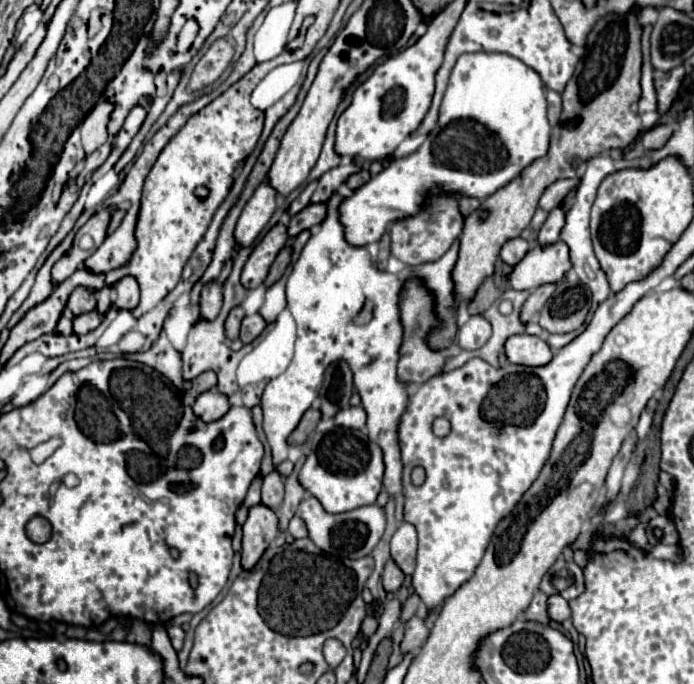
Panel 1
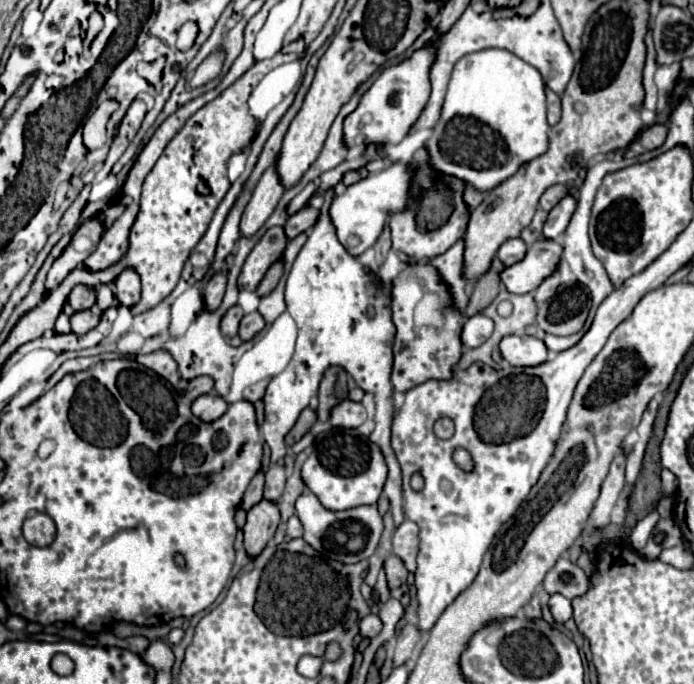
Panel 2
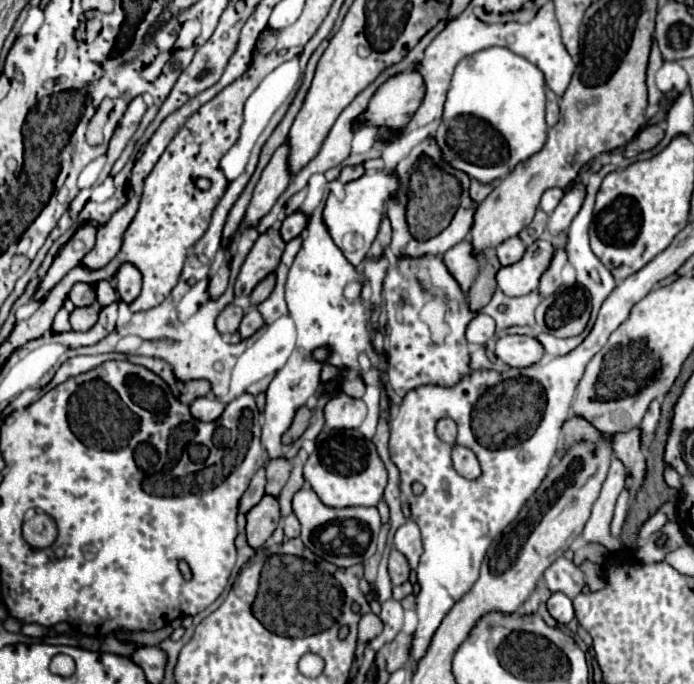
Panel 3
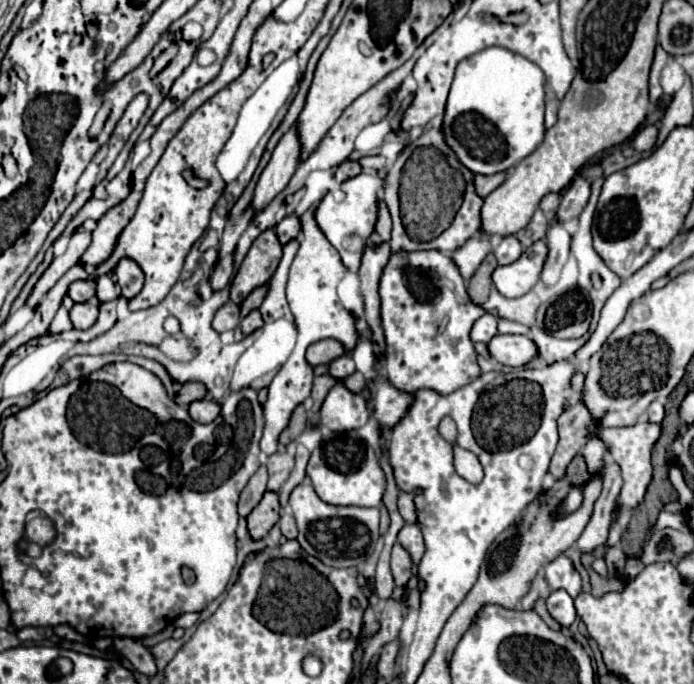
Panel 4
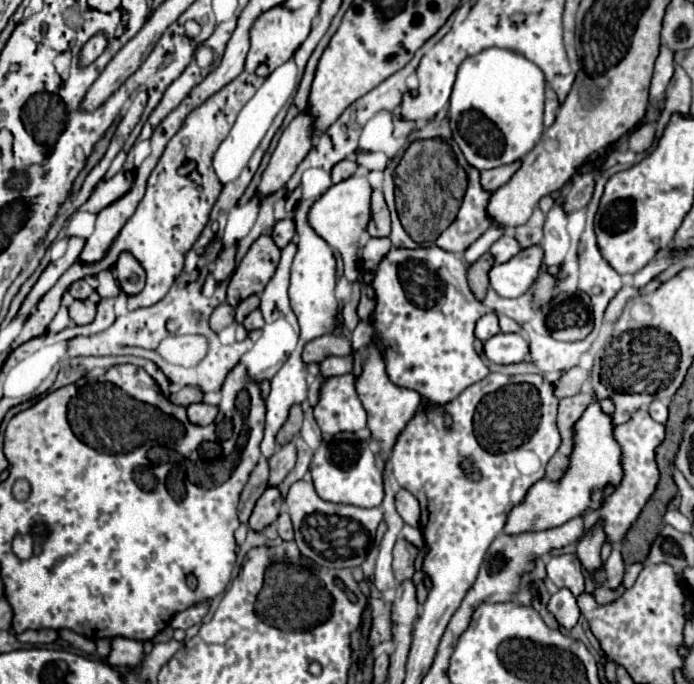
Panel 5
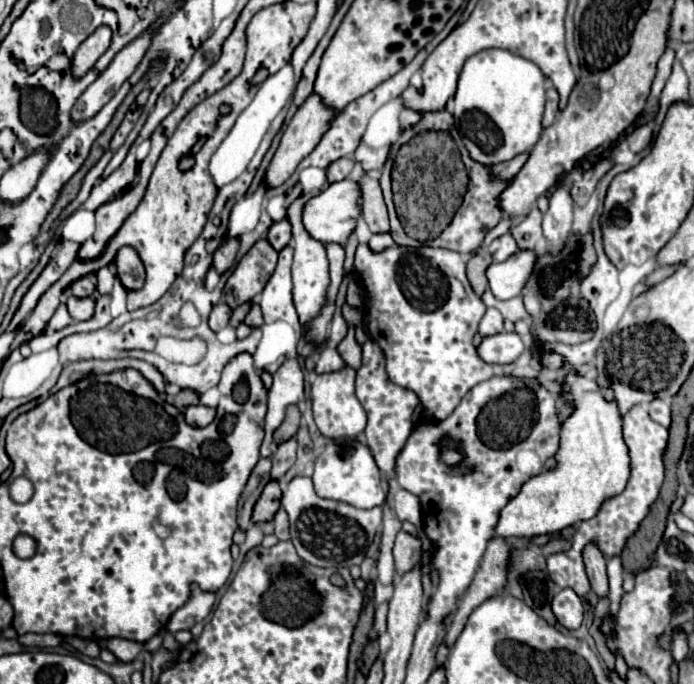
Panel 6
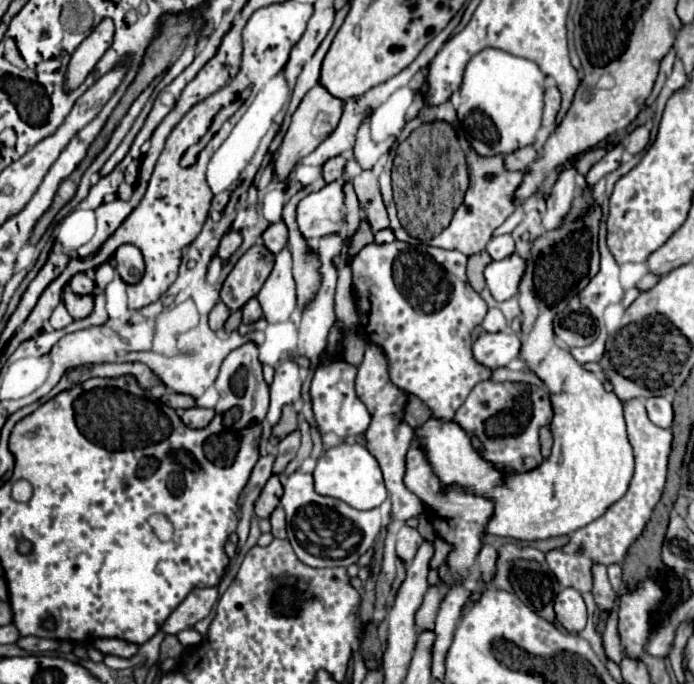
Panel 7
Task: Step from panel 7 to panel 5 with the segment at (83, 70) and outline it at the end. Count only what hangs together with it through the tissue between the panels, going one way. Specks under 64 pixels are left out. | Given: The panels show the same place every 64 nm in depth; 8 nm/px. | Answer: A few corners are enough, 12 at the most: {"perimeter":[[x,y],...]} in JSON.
{"perimeter":[[96,34],[82,48],[80,64],[90,64],[104,52],[108,40]]}

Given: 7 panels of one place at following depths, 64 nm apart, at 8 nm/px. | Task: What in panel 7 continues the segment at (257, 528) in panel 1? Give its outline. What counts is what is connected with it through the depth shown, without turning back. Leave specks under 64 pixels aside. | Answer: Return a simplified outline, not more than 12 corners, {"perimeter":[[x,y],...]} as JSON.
{"perimeter":[[272,476],[256,502],[256,516],[270,518],[282,496],[278,476]]}

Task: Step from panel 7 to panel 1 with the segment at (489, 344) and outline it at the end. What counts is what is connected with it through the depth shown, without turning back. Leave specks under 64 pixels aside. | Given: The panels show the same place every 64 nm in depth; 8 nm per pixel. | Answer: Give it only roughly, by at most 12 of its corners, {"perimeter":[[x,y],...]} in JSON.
{"perimeter":[[518,334],[506,342],[512,364],[546,366],[554,354],[542,338]]}

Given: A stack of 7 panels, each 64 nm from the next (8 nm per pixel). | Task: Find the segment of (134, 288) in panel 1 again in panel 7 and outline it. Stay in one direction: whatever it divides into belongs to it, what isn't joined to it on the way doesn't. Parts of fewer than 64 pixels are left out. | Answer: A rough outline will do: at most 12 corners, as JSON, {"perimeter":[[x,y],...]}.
{"perimeter":[[132,244],[116,250],[114,266],[126,284],[144,276],[142,252]]}

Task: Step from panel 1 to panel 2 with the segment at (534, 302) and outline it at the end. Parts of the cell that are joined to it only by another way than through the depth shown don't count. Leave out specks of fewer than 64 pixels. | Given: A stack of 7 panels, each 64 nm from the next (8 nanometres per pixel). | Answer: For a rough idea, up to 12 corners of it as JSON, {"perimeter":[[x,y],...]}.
{"perimeter":[[556,270],[544,284],[534,290],[534,302],[542,304],[554,296],[560,286],[560,272]]}

